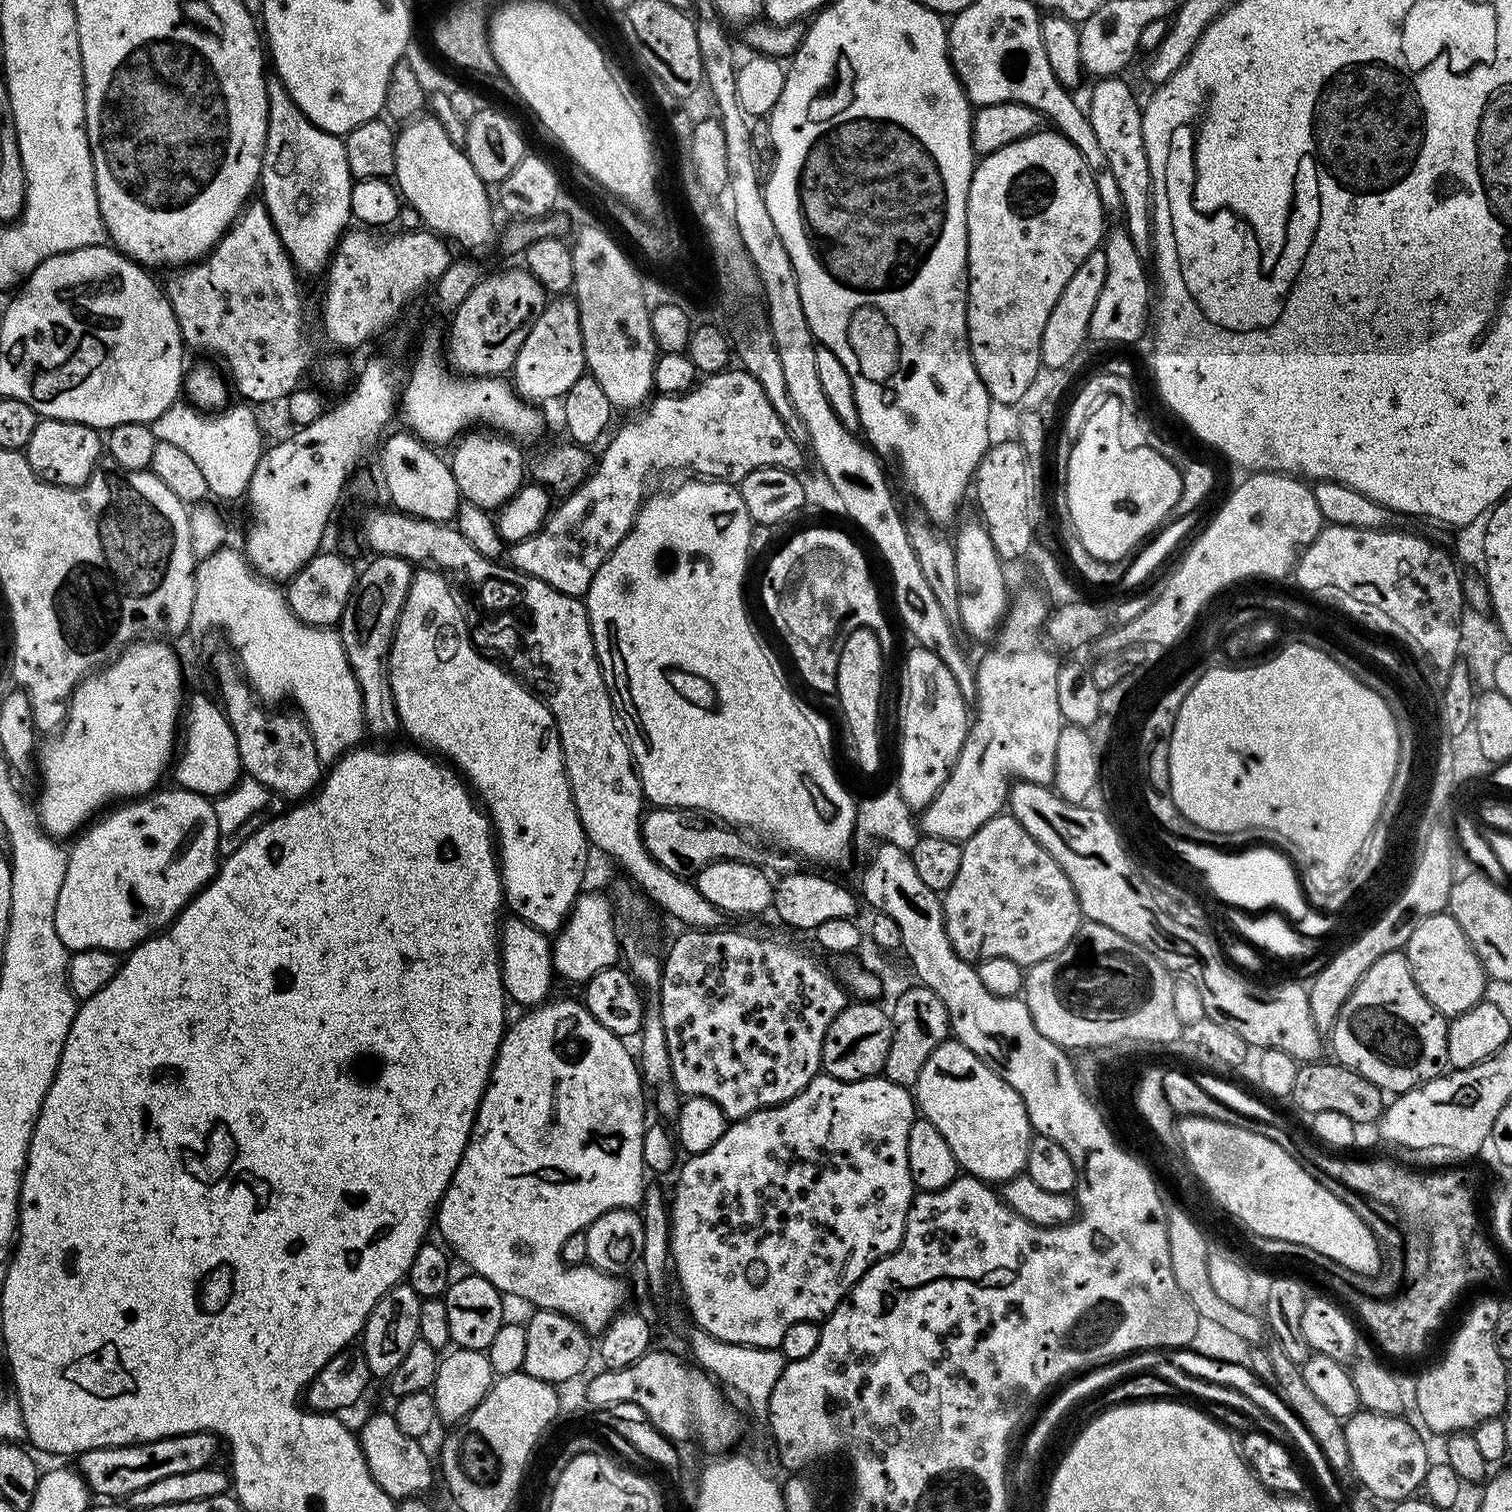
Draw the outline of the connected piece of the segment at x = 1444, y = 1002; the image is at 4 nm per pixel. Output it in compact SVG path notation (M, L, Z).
M1447 911L1418 922L1414 934L1408 939L1406 955L1418 990L1422 990L1430 1006L1437 1008L1444 1017L1462 1014L1485 999L1484 987L1489 987L1490 981L1484 975L1482 962L1478 954L1474 954L1466 934L1462 934L1462 926L1458 926Z

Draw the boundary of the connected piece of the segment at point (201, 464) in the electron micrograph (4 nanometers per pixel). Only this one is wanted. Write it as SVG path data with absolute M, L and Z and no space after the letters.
M239 403L215 414L188 410L183 416L179 410L173 410L150 425L157 442L169 444L174 451L181 452L200 471L205 486L220 500L236 500L239 496L241 499L247 493L250 478L254 478L254 466L258 466L260 453L266 447L266 441L260 437L260 424L251 412L253 409L247 403Z

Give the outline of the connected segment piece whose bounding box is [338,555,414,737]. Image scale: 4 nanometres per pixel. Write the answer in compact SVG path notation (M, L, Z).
M400 556L371 557L372 561L359 569L356 585L352 587L346 610L338 625L341 644L349 659L350 669L361 690L364 727L367 735L392 736L400 728L400 719L396 713L394 694L390 686L388 656L392 653L392 640L396 637L396 624L410 590L414 568Z

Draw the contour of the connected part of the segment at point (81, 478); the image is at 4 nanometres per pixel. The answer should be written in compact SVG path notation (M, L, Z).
M41 419L37 423L34 434L30 434L30 442L26 449L28 465L41 480L50 484L61 484L63 488L76 488L85 484L97 471L102 456L102 436L97 429L65 420Z

